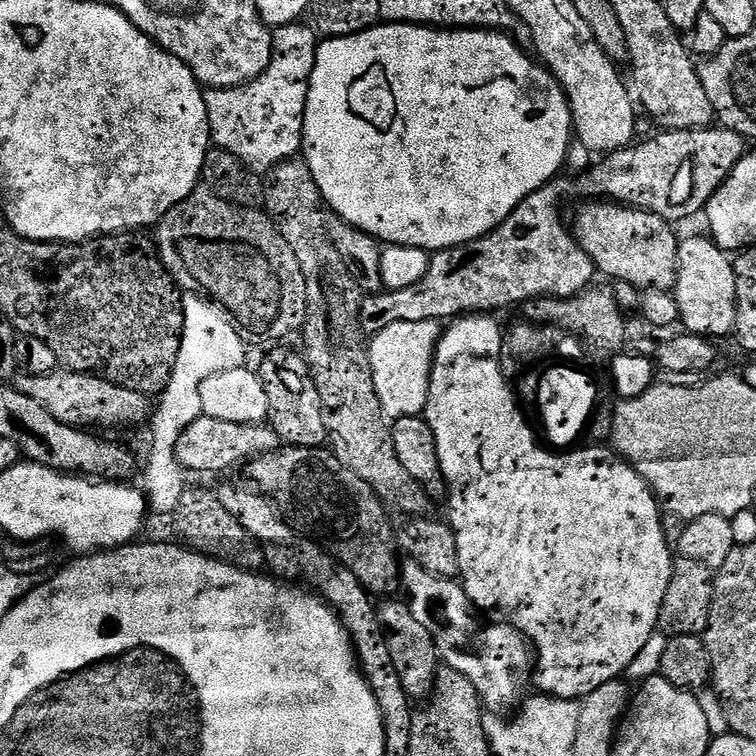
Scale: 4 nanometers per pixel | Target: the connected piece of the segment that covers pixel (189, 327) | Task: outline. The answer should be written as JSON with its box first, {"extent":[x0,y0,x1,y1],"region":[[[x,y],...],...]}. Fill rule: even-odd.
{"extent":[159,294,246,412],"region":[[[191,294],[183,297],[184,302],[184,333],[180,339],[180,353],[178,362],[174,366],[172,375],[172,384],[178,386],[169,386],[164,389],[159,397],[159,411],[162,412],[185,412],[194,410],[200,412],[200,389],[202,382],[214,374],[222,374],[226,370],[245,367],[244,348],[246,341],[226,322],[226,314],[218,310],[209,300],[202,296],[193,296]]]}

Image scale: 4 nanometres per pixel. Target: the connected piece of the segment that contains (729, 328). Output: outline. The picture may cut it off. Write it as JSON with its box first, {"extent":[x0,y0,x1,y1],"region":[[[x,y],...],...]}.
{"extent":[674,235,736,337],"region":[[[685,235],[678,246],[678,270],[674,295],[680,311],[679,323],[684,324],[682,326],[684,332],[693,332],[695,336],[731,337],[736,331],[736,266],[729,253],[719,248],[715,240],[707,235],[704,236]]]}

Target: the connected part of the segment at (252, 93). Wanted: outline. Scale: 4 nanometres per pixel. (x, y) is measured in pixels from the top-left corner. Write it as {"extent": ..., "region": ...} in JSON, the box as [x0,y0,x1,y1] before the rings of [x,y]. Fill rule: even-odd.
{"extent":[204,23,317,174],"region":[[[307,23],[287,24],[273,31],[272,61],[257,80],[241,88],[207,89],[204,101],[211,143],[234,154],[245,166],[261,174],[267,173],[269,168],[281,164],[283,160],[293,159],[304,147],[304,115],[317,47],[317,33]]]}

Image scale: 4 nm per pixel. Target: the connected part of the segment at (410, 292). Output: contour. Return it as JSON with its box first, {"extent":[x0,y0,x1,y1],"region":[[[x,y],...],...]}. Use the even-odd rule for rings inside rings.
{"extent":[360,178,597,337],"region":[[[557,178],[543,184],[534,194],[530,194],[523,202],[516,207],[510,215],[500,223],[496,229],[490,234],[486,234],[482,238],[478,238],[474,242],[466,242],[462,246],[454,246],[453,248],[443,248],[440,252],[435,253],[429,259],[428,270],[426,274],[414,282],[414,286],[406,286],[406,290],[381,290],[375,294],[368,294],[360,301],[360,324],[363,326],[365,333],[369,337],[377,336],[382,330],[386,330],[386,326],[394,326],[394,322],[430,322],[431,320],[439,320],[441,322],[451,321],[453,318],[461,316],[470,316],[473,314],[500,314],[503,308],[512,308],[522,306],[527,300],[539,300],[541,298],[571,298],[584,291],[593,283],[594,278],[597,279],[596,264],[590,258],[590,254],[586,250],[582,250],[582,246],[576,241],[573,229],[564,225],[564,216],[560,213],[560,199],[567,194],[572,188],[572,184],[563,178]]]}

